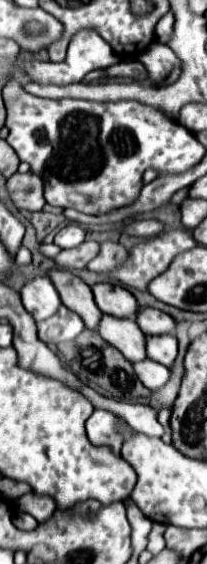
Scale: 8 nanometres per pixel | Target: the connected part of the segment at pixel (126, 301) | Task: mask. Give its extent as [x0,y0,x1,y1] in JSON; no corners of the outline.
[91,283,139,317]

